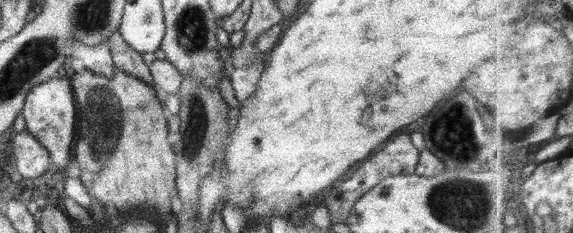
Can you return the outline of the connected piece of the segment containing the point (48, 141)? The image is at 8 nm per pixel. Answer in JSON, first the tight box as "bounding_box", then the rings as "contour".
{"bounding_box":[20,75,77,170],"contour":[[[66,75],[34,86],[26,95],[23,110],[20,112],[26,120],[26,131],[48,152],[53,166],[65,170],[72,162],[72,144],[74,144],[74,124],[77,124],[77,106],[71,81]]]}

